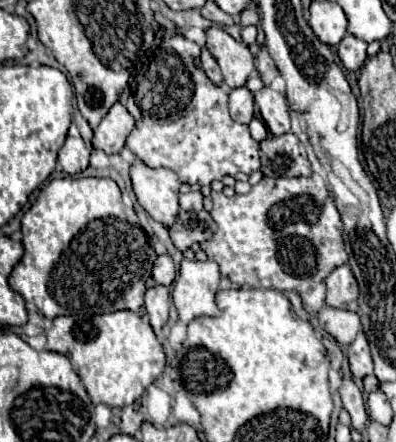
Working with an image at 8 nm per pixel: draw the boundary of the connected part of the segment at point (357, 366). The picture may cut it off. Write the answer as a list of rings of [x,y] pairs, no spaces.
[[[359,332],[357,338],[353,340],[353,344],[349,346],[347,358],[349,358],[349,370],[355,378],[365,378],[365,376],[373,374],[373,360],[369,354],[369,342],[363,332]]]

